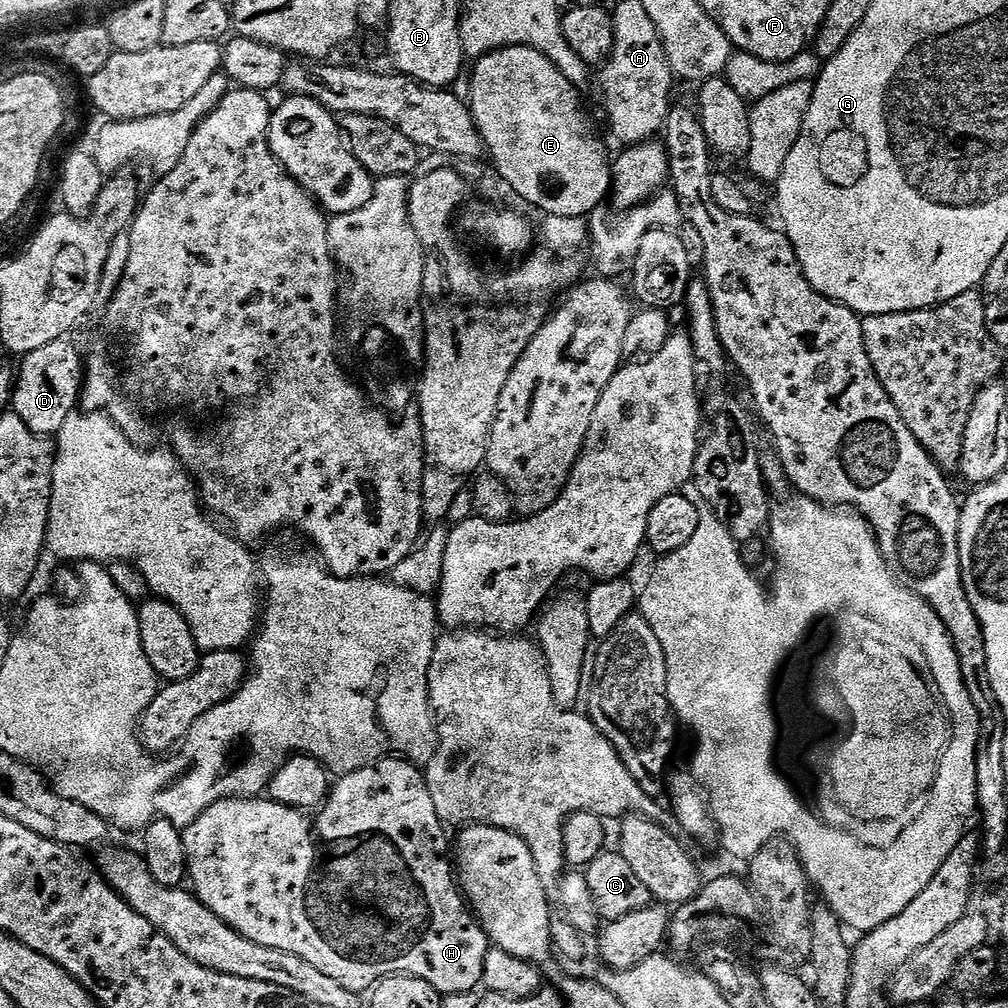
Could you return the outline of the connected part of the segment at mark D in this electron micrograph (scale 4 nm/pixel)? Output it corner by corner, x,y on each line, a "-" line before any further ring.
65,338
46,342
46,346
27,352
19,361
20,373
14,376
11,411
39,436
55,437
62,422
77,411
82,400
82,352

